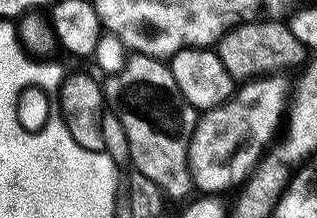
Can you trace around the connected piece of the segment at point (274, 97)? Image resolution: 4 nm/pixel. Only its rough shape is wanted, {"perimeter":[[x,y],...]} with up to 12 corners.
{"perimeter":[[281,76],[238,85],[189,141],[202,195],[252,173],[278,131]]}

